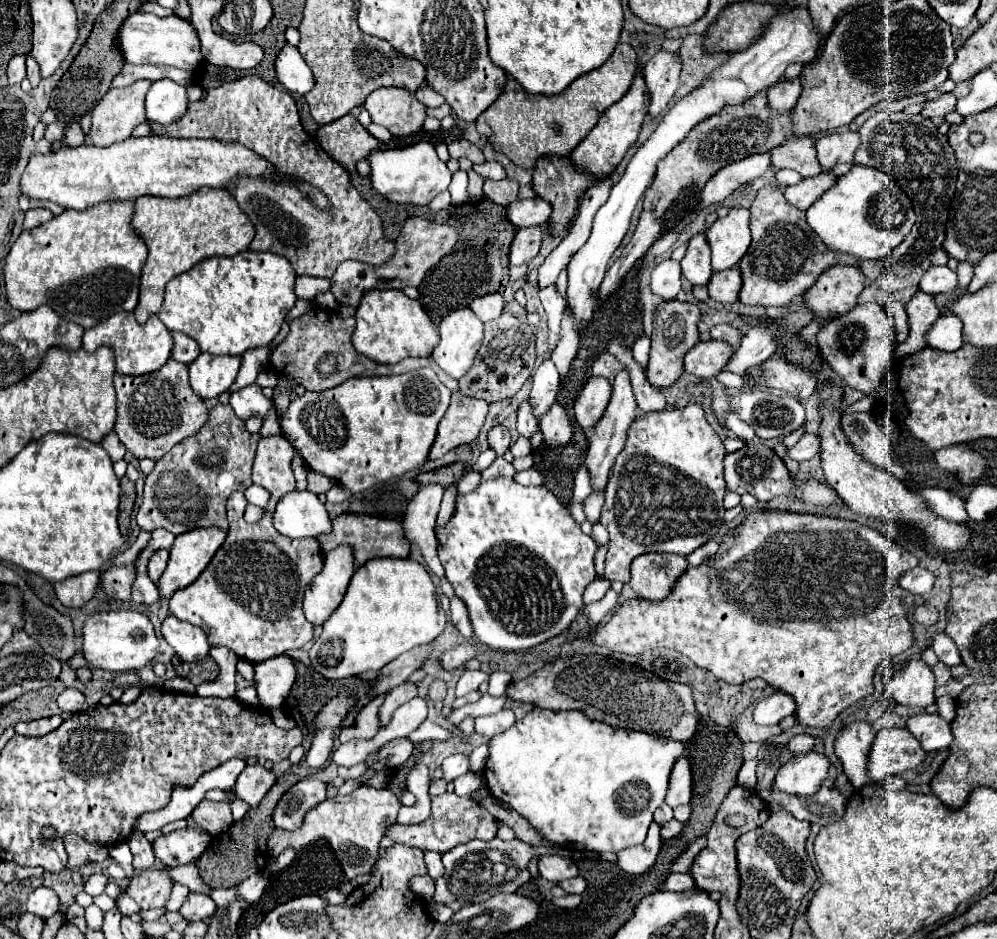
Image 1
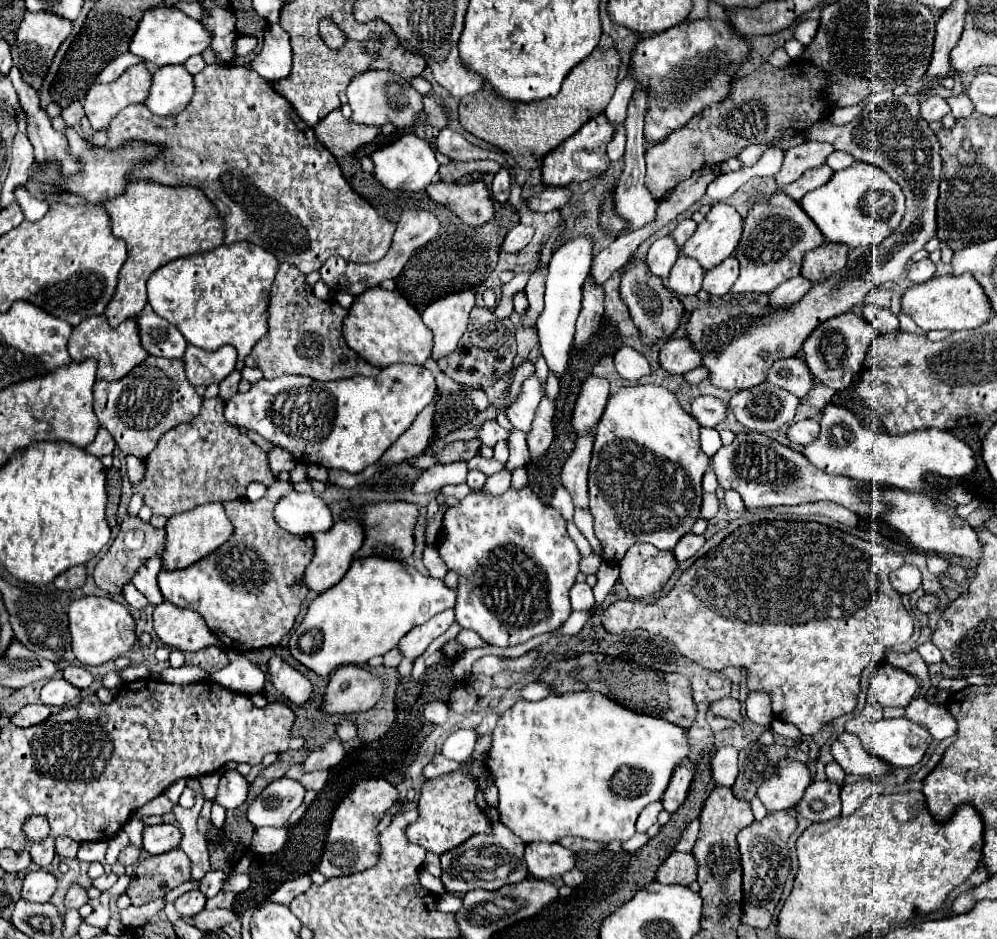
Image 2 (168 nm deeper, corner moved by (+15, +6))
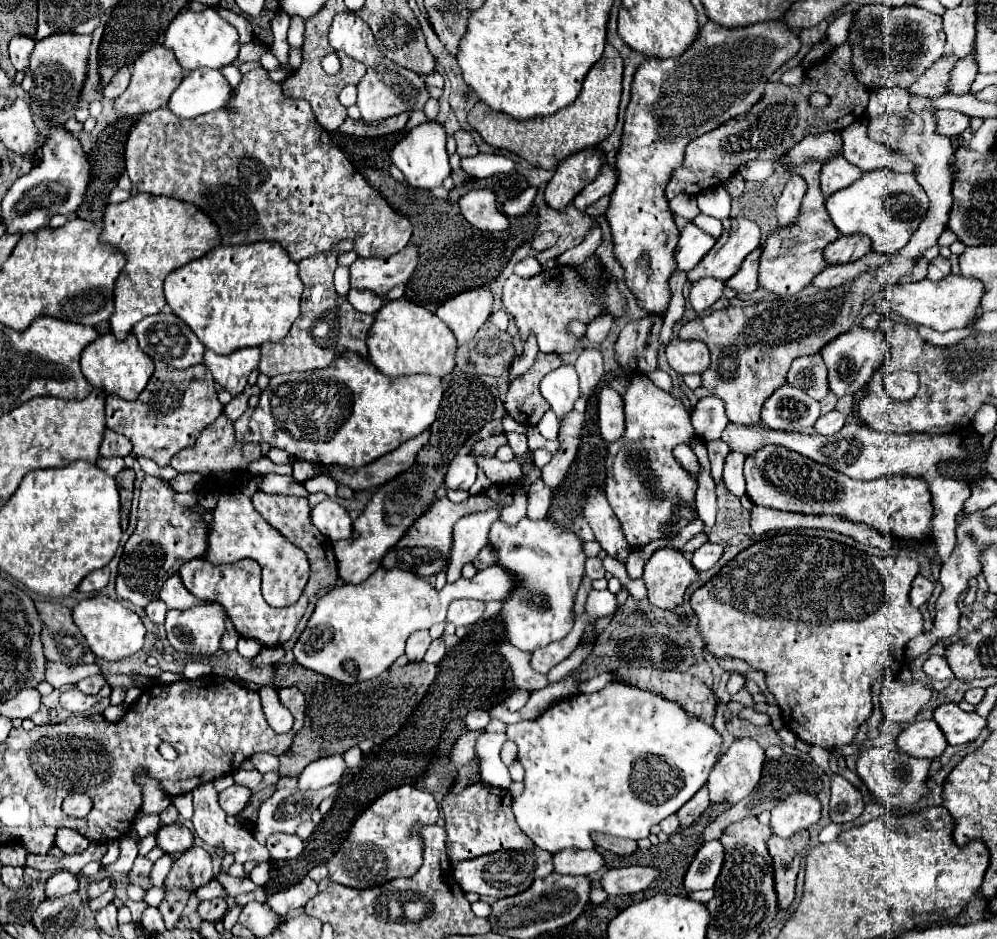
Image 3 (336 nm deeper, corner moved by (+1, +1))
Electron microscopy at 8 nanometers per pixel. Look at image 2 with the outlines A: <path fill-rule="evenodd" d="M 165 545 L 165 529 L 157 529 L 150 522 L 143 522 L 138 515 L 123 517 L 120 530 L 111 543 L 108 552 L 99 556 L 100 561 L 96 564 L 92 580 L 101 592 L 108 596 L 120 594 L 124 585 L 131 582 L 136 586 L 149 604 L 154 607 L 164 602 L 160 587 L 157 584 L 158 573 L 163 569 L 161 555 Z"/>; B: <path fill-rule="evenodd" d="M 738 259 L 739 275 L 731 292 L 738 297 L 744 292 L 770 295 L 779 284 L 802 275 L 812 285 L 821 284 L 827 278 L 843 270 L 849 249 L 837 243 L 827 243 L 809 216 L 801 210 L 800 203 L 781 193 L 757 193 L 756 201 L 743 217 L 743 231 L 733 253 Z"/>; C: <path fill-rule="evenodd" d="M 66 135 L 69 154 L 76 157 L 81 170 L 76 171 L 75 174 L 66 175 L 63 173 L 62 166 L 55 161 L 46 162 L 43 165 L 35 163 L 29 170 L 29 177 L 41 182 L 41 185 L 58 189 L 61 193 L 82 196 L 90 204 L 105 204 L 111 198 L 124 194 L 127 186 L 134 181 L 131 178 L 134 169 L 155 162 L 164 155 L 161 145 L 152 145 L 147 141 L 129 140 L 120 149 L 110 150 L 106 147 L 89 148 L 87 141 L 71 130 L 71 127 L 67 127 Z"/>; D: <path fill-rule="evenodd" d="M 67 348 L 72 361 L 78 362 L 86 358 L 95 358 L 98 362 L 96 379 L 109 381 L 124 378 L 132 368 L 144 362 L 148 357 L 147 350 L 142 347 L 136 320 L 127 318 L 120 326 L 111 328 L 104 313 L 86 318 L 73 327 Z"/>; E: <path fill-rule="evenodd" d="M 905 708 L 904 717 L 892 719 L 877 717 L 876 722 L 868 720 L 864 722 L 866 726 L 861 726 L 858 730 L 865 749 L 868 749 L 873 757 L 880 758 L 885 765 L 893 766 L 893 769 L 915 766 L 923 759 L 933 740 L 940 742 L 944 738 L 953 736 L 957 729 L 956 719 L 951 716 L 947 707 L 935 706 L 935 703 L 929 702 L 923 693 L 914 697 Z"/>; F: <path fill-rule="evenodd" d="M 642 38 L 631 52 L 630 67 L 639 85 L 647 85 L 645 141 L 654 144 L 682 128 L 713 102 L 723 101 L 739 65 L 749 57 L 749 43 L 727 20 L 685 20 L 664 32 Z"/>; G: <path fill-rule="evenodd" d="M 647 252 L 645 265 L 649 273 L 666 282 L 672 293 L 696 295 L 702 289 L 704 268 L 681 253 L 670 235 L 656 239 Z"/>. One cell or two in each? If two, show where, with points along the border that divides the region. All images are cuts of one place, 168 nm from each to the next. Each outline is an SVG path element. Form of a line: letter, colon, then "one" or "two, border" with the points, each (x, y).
A: two, border (160, 557), (150, 557), (132, 575), (131, 581)
B: two, border (826, 243), (809, 250), (803, 256), (800, 266), (801, 274)
C: one
D: one
E: two, border (904, 717), (908, 717), (923, 727), (933, 739)
F: one
G: two, border (680, 252), (669, 270), (666, 281)

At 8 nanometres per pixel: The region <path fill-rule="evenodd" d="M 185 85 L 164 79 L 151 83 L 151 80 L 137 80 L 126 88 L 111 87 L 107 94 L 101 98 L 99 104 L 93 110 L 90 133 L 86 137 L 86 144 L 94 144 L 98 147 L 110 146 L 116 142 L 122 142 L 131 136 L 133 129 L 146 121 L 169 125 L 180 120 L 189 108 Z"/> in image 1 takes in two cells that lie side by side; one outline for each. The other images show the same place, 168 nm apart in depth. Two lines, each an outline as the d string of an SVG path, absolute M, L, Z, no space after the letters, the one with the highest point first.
M142 79L126 88L111 87L99 104L95 105L91 114L92 124L90 133L86 137L86 144L105 147L129 138L134 128L147 121L145 102L150 86L151 80Z
M164 79L151 83L146 94L147 121L169 125L180 120L189 108L185 85Z

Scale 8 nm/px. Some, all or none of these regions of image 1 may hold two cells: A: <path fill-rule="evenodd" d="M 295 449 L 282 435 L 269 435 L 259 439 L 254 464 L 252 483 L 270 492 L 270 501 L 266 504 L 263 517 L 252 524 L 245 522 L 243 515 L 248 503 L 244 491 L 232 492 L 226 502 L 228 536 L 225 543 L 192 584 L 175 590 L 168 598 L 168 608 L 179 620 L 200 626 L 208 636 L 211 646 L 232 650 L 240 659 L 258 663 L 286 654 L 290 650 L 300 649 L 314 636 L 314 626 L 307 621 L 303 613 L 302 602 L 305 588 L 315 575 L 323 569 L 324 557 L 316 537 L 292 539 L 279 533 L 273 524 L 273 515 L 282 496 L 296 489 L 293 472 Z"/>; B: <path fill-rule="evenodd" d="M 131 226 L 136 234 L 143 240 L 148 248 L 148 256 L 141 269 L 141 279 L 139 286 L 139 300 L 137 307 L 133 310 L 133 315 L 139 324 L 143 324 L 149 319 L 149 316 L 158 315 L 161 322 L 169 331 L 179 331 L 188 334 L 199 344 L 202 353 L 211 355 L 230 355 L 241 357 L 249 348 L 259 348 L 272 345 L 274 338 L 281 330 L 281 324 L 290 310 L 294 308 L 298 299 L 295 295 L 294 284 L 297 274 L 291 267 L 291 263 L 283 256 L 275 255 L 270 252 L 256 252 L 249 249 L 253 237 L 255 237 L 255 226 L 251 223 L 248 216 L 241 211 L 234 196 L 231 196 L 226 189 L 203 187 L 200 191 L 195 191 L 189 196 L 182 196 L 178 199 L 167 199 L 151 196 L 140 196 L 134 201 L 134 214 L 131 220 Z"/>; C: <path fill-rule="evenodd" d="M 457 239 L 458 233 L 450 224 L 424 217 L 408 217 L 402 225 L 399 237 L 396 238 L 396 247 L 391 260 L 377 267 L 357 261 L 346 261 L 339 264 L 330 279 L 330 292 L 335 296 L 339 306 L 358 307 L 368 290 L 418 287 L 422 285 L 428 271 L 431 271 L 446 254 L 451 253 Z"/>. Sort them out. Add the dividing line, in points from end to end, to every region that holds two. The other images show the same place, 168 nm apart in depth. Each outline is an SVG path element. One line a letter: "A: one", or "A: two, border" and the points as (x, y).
A: one
B: two, border (248, 249), (232, 256), (206, 257), (175, 275), (164, 286), (163, 303), (158, 314)
C: one

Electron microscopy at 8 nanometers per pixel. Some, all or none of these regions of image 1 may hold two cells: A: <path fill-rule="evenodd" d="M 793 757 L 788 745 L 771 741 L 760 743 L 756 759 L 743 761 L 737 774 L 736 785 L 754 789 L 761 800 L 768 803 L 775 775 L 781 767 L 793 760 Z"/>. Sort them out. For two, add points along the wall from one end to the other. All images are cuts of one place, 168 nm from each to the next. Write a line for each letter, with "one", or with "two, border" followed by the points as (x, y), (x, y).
A: two, border (756, 759), (755, 774), (755, 789)

